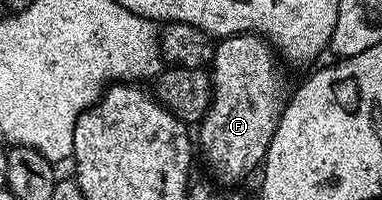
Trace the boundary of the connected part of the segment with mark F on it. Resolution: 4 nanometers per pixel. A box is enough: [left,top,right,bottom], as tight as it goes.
[197,34,289,184]

